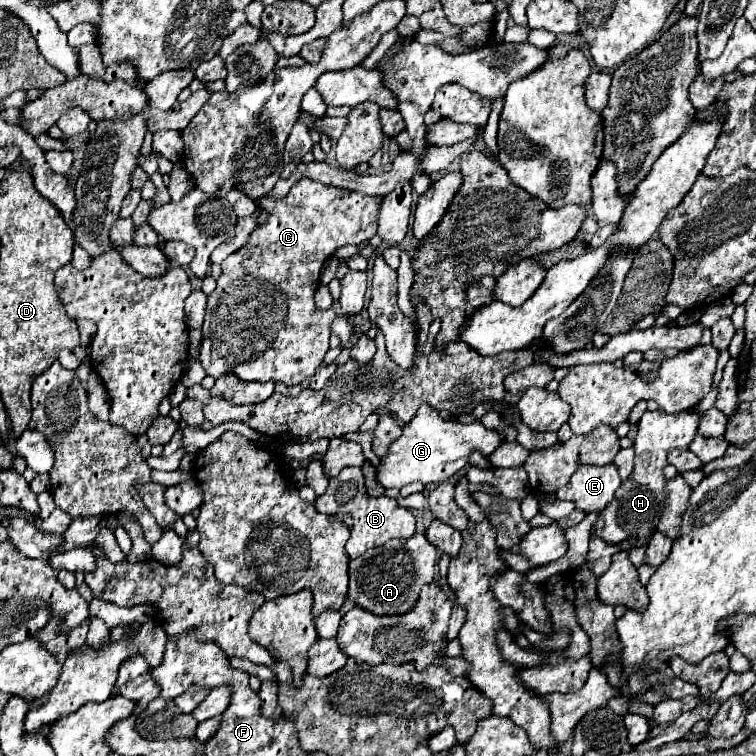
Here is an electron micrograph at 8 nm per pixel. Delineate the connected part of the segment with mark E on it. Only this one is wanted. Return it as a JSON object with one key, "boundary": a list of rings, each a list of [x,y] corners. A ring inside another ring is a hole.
{"boundary":[[[583,466],[571,480],[557,490],[559,500],[573,500],[579,510],[601,512],[615,498],[617,488],[621,486],[619,468],[609,466]]]}

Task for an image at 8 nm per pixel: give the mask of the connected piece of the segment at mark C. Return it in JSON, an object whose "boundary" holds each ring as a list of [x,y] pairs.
{"boundary":[[[311,178],[295,182],[283,200],[261,198],[261,208],[269,208],[271,212],[269,222],[259,224],[249,236],[249,242],[221,262],[223,272],[217,280],[217,288],[207,296],[207,314],[199,352],[203,370],[213,378],[233,372],[241,380],[273,380],[287,386],[311,378],[329,350],[329,324],[335,318],[331,308],[315,308],[313,294],[319,288],[319,272],[335,248],[345,244],[363,244],[377,232],[375,218],[379,202],[377,196],[327,186]]]}

